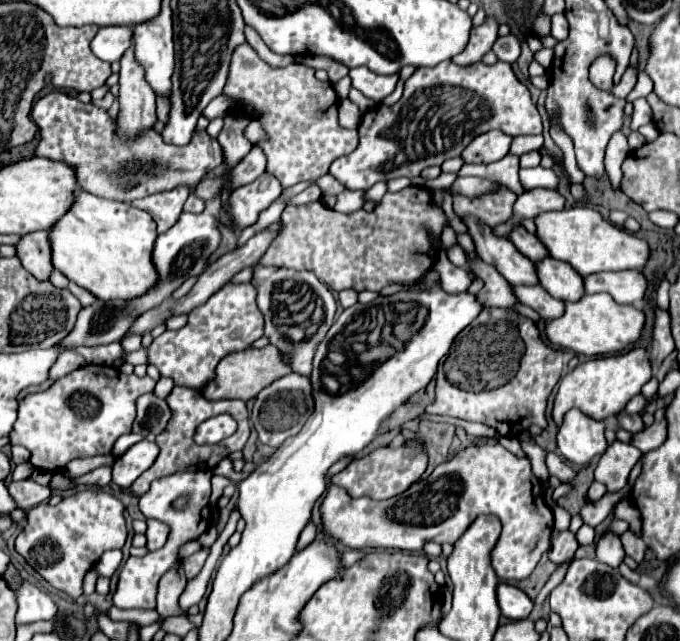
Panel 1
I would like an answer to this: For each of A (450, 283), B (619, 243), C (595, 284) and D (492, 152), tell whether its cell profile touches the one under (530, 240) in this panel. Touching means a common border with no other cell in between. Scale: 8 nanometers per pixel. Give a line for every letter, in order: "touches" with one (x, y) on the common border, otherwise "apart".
A: apart
B: touches (542, 243)
C: apart
D: apart

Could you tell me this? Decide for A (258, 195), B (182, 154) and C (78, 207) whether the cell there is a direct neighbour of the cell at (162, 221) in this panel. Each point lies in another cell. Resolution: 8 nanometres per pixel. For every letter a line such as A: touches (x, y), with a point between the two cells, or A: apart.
A: apart
B: touches (162, 192)
C: touches (149, 215)

